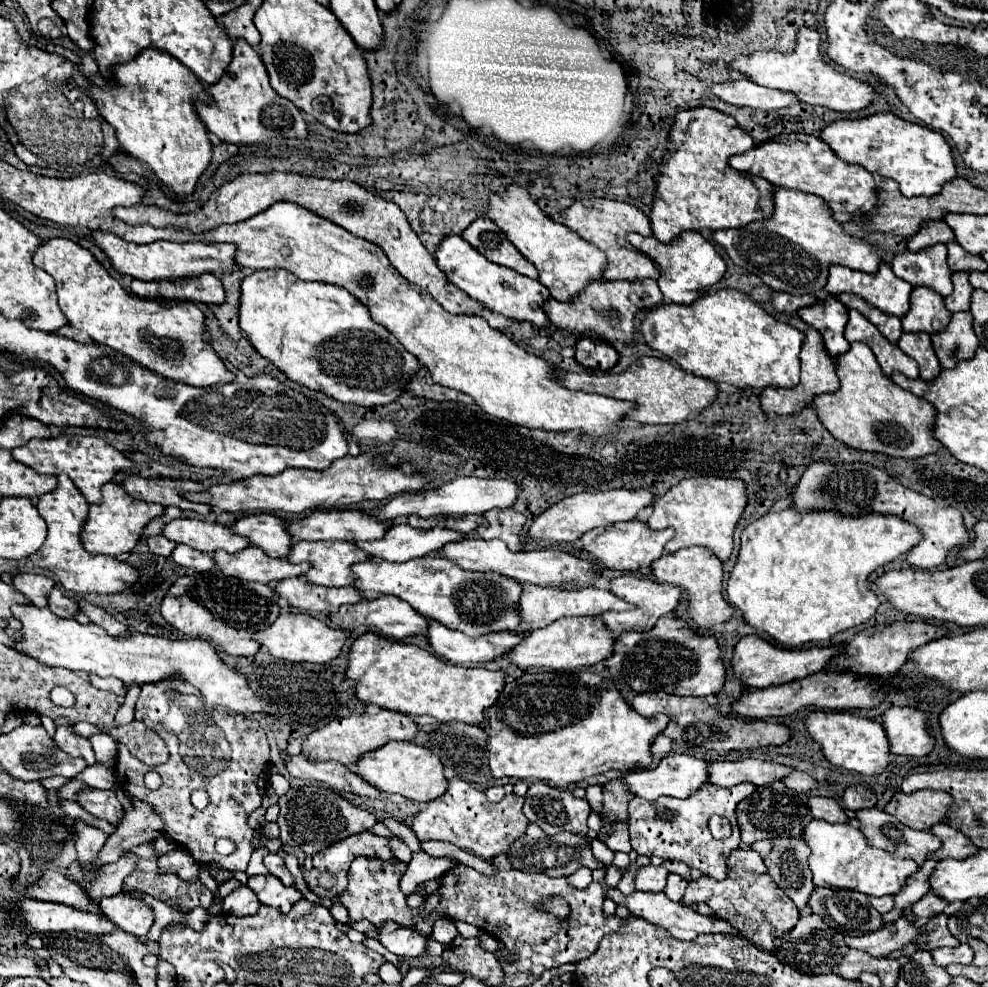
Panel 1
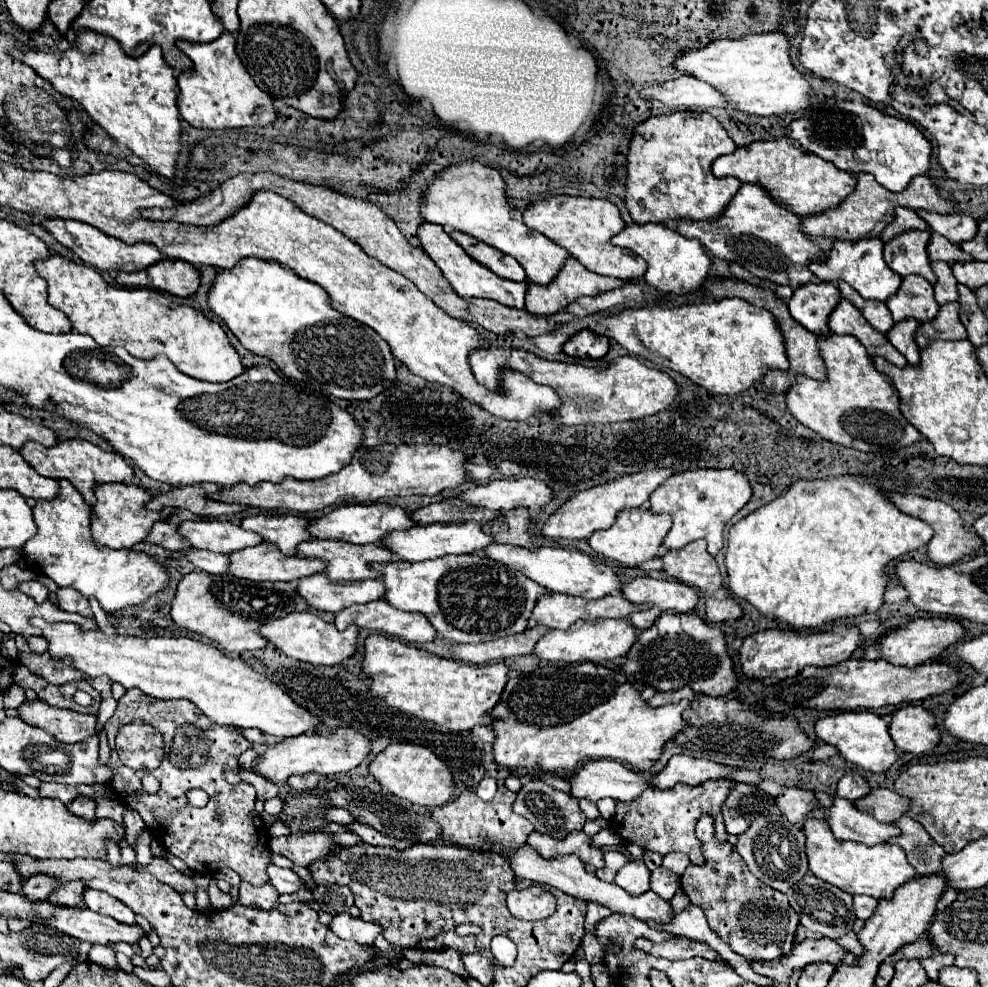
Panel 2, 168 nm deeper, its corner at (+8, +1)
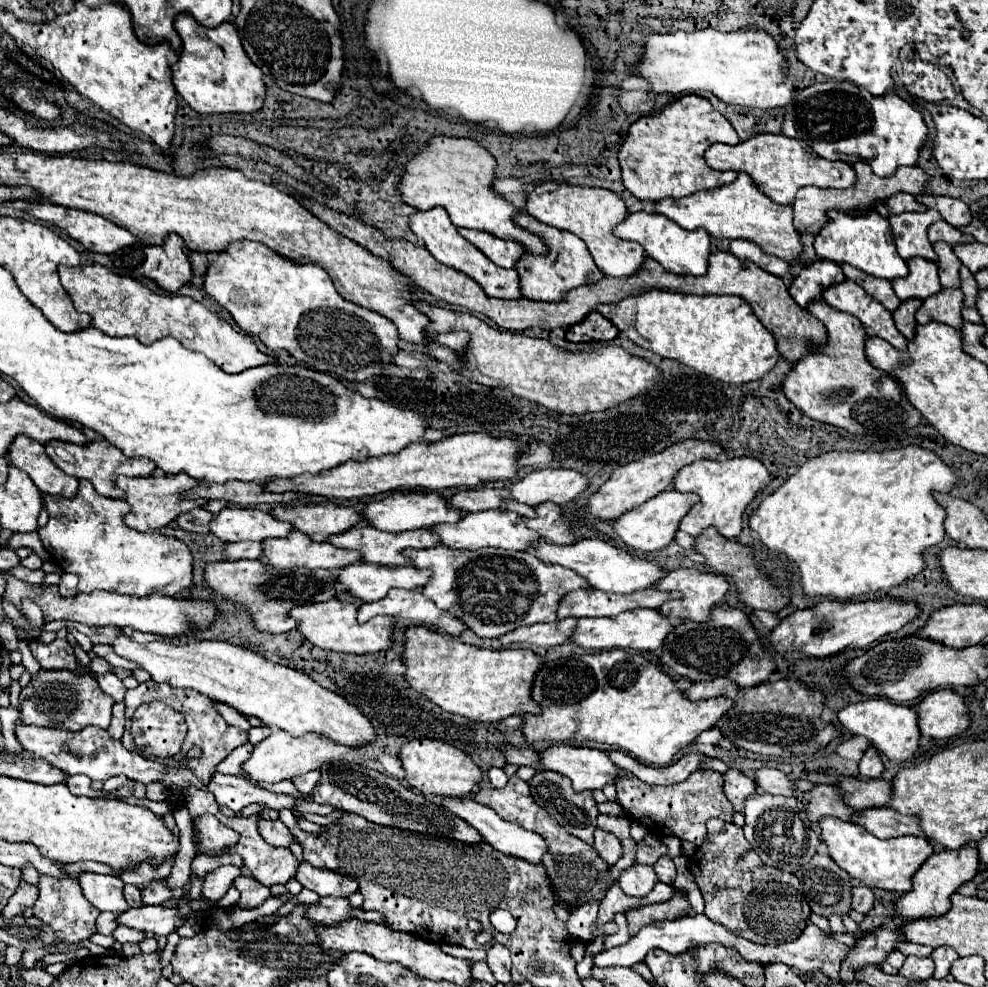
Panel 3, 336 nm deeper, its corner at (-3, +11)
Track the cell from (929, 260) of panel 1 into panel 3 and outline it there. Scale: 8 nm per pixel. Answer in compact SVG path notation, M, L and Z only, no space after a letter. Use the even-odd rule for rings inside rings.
M925 210L925 212L903 212L889 216L889 224L895 236L897 252L903 260L921 256L935 262L935 252L931 242L927 240L927 228L941 220L939 212Z

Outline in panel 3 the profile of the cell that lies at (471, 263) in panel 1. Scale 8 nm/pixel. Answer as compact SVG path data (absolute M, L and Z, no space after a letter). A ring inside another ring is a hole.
M435 206L427 212L415 212L415 216L411 216L409 220L409 228L413 230L413 234L417 238L421 238L425 242L425 248L445 266L451 266L467 276L471 276L475 282L481 284L481 288L485 290L487 296L491 298L521 298L519 292L519 276L515 270L503 270L495 264L491 264L491 260L487 260L487 256L483 256L483 252L479 252L475 246L471 246L467 240L463 240L463 236L459 236L457 228L451 224L447 212L443 212L443 208Z

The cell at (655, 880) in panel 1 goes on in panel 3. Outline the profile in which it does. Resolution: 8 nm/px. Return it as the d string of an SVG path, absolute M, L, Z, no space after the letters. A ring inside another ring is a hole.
M633 864L631 868L619 874L617 884L627 896L641 898L641 896L647 896L647 892L651 892L651 888L657 884L657 876L655 876L653 866Z

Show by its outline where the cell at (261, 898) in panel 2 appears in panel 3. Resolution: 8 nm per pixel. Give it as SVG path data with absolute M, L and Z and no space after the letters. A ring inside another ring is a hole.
M239 876L239 878L233 882L233 886L235 886L235 888L239 890L239 894L241 894L241 898L239 898L239 902L237 902L239 908L257 908L257 906L261 906L261 904L271 896L269 888L263 886L263 884L259 884L255 878Z

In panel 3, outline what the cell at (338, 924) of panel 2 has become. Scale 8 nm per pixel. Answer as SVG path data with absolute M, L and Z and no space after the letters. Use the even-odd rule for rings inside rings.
M323 896L319 902L305 906L305 918L319 924L335 924L335 920L343 920L343 916L349 916L349 912L349 902L339 896Z

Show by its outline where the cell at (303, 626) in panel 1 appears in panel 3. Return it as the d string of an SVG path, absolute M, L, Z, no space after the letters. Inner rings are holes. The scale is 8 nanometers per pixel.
M329 600L319 604L305 604L291 610L291 616L297 620L299 632L311 640L315 646L323 650L335 650L335 652L351 652L351 654L367 654L367 652L385 652L393 644L393 630L395 630L395 618L391 616L377 616L371 618L367 624L357 622L357 606L353 602L341 602L341 600Z

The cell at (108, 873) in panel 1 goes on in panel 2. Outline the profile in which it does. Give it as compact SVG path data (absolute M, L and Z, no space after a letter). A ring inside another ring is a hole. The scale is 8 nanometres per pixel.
M66 882L66 884L62 884L62 886L56 890L56 894L52 894L52 898L48 898L48 900L50 900L50 902L56 902L56 904L64 904L64 906L86 908L84 890L86 890L86 884L84 884L84 882Z

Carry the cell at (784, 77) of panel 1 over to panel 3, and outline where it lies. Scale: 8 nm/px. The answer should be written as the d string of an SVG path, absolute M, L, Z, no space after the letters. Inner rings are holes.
M713 28L699 32L675 32L675 34L649 34L645 38L645 52L635 64L635 74L645 78L651 84L651 90L657 94L693 94L693 92L709 92L723 100L725 104L749 106L749 108L781 108L793 98L793 84L783 74L783 54L777 48L777 42L763 30L745 30L745 32L717 32Z

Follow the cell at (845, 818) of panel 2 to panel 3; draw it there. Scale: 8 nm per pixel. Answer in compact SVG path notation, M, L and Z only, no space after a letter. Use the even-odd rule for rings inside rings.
M813 786L803 794L805 812L811 822L819 822L825 816L833 816L839 820L849 820L853 810L839 798L835 786Z

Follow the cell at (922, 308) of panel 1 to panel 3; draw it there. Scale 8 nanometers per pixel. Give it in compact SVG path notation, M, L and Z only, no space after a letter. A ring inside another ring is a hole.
M909 258L907 266L909 274L905 278L897 278L891 282L899 300L909 300L909 298L925 300L927 296L933 296L935 292L941 290L935 262L925 258Z

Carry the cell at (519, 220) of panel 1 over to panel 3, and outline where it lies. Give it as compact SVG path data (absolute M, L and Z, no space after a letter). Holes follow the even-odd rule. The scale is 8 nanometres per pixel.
M433 136L425 148L421 148L407 164L405 174L399 180L401 200L419 210L431 210L433 206L443 206L455 226L465 226L473 230L485 230L493 236L509 238L519 242L523 248L535 254L545 252L545 244L537 240L535 234L519 228L511 216L517 212L505 198L491 190L495 158L477 142L467 138Z

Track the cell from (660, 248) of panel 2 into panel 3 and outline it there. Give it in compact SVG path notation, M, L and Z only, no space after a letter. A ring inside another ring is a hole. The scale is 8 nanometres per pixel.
M635 212L629 214L617 228L613 228L613 234L621 240L633 240L643 246L645 254L655 258L659 264L663 264L665 270L677 272L677 274L693 274L699 276L707 272L707 258L709 258L709 234L699 230L685 230L673 220L669 220L663 214L647 214L647 212Z

